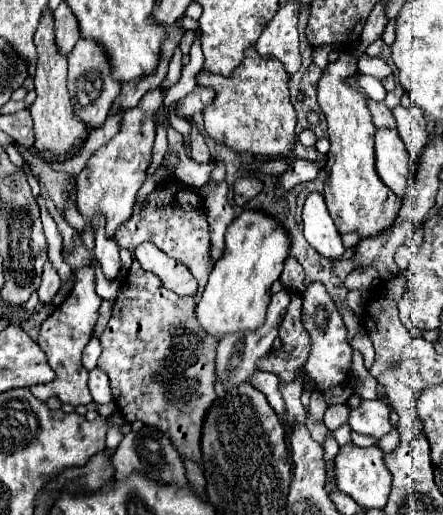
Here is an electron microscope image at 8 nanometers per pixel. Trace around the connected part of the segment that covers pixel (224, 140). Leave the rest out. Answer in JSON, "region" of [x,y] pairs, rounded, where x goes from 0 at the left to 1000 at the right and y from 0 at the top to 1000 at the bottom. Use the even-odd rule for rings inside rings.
{"region":[[[560,93],[551,120],[519,151],[451,140],[442,155],[451,167],[474,167],[488,175],[483,198],[460,214],[460,245],[479,272],[506,280],[528,295],[628,303],[650,315],[650,330],[623,342],[623,388],[637,388],[641,377],[659,369],[659,361],[713,346],[731,318],[677,311],[659,299],[668,264],[668,214],[655,198],[655,148],[641,136],[641,124],[632,124],[632,117],[587,113],[573,93]]]}

